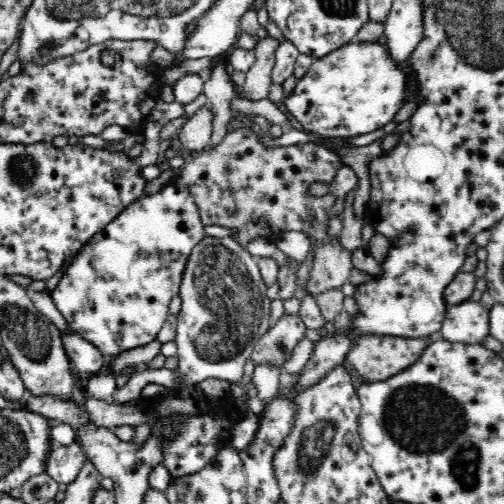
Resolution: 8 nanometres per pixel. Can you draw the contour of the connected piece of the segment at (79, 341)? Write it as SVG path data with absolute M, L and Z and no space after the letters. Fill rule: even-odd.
M72 329L69 333L61 333L61 339L71 368L82 375L100 370L104 364L103 354L90 341Z

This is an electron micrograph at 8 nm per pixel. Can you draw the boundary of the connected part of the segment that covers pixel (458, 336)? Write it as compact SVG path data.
M478 301L447 305L438 337L451 343L480 344L490 335L489 310Z

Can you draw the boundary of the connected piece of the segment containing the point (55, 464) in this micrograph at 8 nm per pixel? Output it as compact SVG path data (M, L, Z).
M76 442L69 446L53 445L48 456L46 472L62 484L70 484L82 470L85 462L85 453Z

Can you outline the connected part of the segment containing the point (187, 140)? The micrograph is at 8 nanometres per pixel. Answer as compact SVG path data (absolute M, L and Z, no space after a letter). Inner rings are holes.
M205 104L188 117L177 136L187 150L200 151L210 144L212 131L213 112Z

